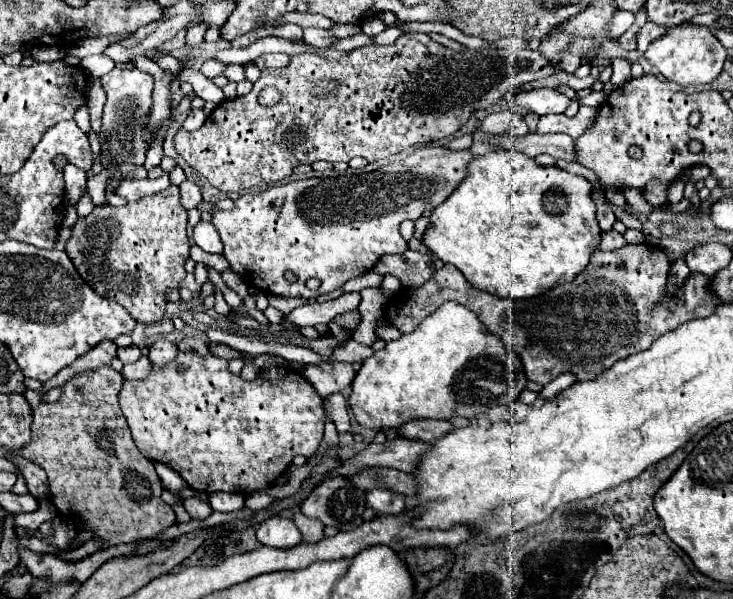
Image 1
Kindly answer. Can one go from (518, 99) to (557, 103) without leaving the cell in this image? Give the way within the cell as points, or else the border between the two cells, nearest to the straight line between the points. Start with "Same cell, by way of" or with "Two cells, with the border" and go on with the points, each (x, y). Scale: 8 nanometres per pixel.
Same cell, by way of (538, 101)

